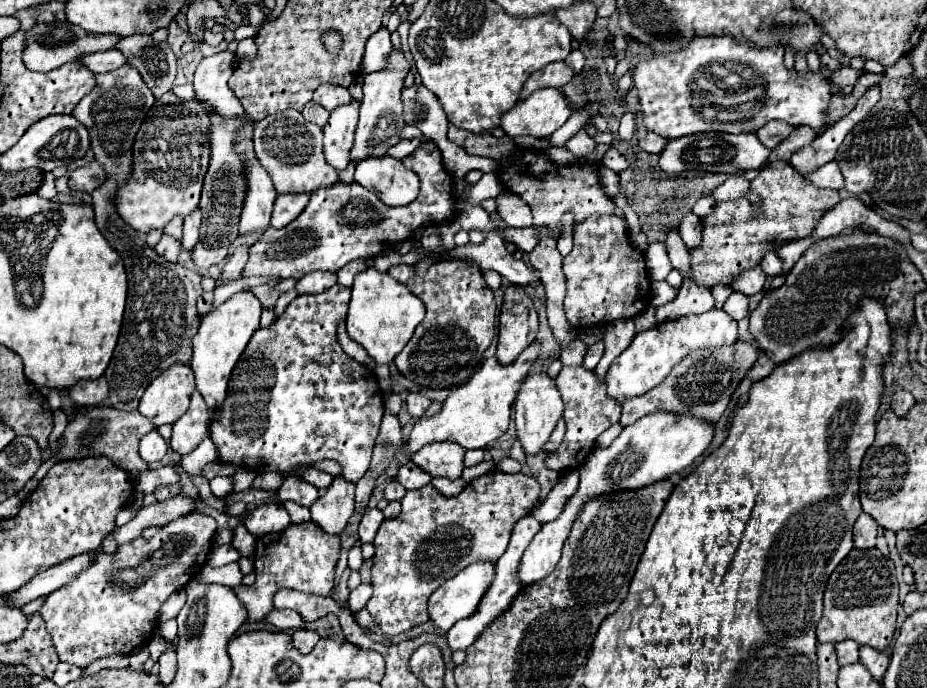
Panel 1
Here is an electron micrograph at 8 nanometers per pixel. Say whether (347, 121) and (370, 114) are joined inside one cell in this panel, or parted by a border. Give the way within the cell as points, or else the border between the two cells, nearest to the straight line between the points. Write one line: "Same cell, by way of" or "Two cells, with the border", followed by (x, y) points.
Two cells, with the border (352, 161), (350, 153), (354, 146), (355, 132), (360, 118), (360, 103)

